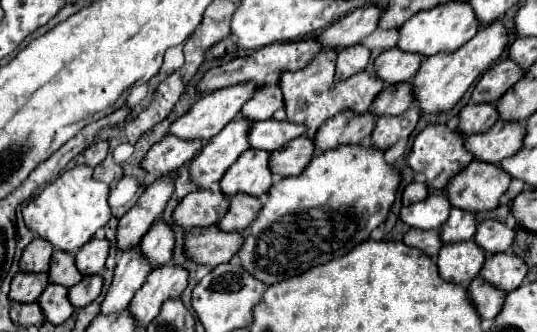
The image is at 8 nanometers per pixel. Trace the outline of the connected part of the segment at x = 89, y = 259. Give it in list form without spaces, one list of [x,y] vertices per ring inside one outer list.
[[[92,238],[88,244],[84,244],[84,248],[80,248],[80,252],[74,256],[76,258],[76,268],[80,270],[82,276],[92,276],[92,274],[100,274],[104,268],[108,256],[108,242],[106,240],[98,240]]]

